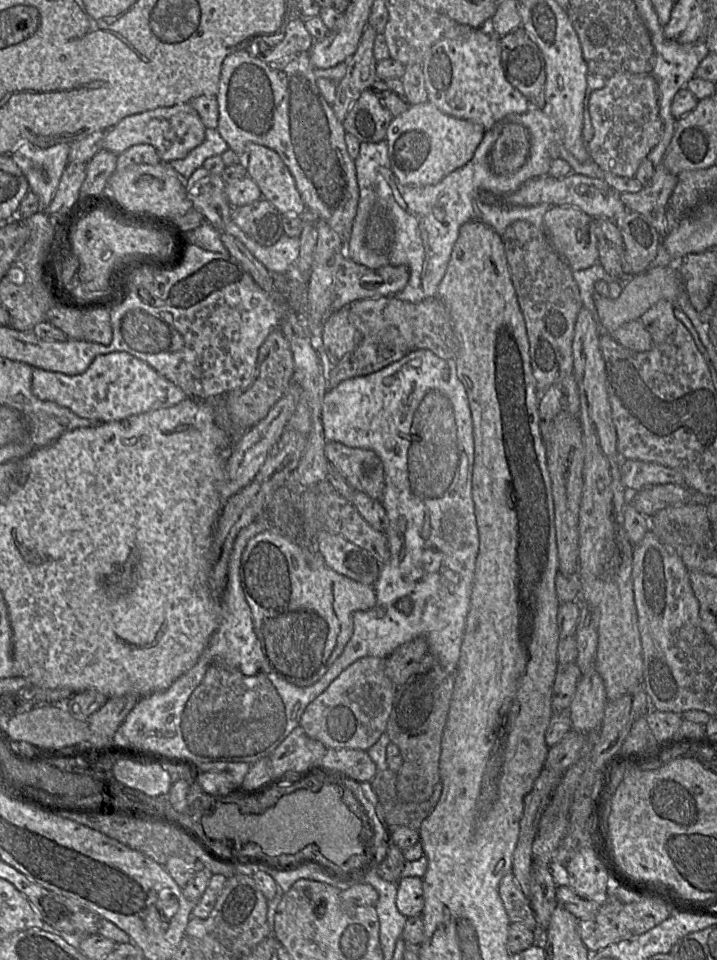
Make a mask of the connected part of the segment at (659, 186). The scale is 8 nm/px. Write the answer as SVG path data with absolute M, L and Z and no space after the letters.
M660 163L647 186L636 193L620 193L620 199L628 210L645 216L664 237L668 234L667 204L676 183L677 176Z

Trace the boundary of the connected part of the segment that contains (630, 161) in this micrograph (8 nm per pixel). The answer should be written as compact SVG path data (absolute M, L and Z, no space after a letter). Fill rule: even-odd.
M652 73L615 74L607 79L603 88L590 94L587 110L593 127L593 136L586 143L590 160L605 172L634 177L661 137L658 89Z

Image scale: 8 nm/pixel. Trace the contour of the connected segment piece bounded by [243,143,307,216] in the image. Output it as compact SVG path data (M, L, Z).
M248 143L244 152L247 176L259 187L281 214L305 214L307 208L297 190L295 179L281 157L263 145Z

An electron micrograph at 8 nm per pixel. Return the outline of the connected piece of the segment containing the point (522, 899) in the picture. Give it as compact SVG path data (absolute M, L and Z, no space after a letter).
M511 873L504 876L500 881L499 895L510 922L523 924L534 931L538 922L530 900L524 895Z

